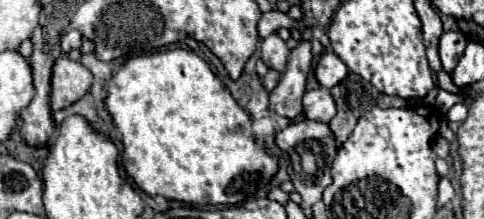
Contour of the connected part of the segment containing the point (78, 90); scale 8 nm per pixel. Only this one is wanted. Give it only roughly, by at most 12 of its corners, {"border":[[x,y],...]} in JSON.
{"border":[[56,59],[52,111],[70,107],[90,89],[92,73],[78,61]]}

